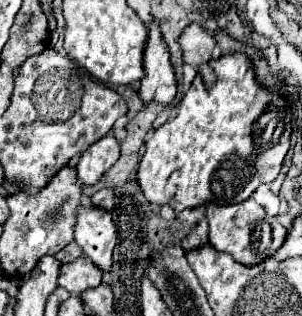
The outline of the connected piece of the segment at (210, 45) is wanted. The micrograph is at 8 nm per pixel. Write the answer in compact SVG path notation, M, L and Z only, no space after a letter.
M190 24L184 28L180 34L180 50L182 50L182 60L186 64L192 64L204 78L206 86L210 88L214 84L214 74L208 68L212 50L214 50L214 38L198 24Z

